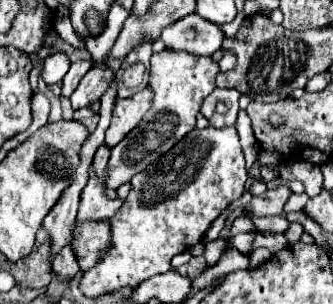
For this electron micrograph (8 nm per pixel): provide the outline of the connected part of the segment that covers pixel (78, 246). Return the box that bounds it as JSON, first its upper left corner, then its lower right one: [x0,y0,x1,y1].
[71,221,111,271]

